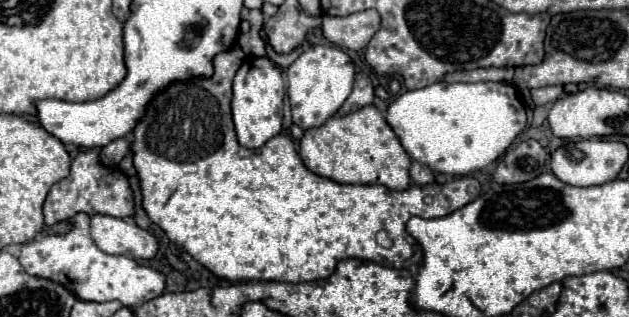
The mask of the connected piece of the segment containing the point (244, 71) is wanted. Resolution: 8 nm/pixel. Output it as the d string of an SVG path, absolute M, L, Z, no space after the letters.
M247 58L235 76L235 100L233 106L233 122L237 140L241 146L255 150L261 148L267 140L277 136L283 128L283 74L269 58Z

